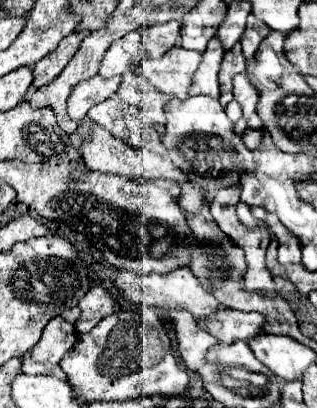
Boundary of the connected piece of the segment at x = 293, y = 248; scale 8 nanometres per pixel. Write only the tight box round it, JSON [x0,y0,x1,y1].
[251,208,301,264]

